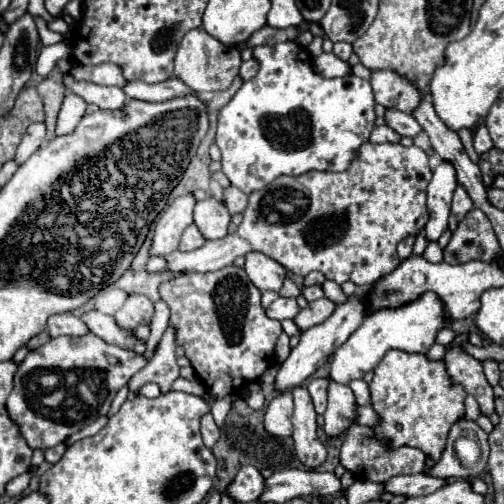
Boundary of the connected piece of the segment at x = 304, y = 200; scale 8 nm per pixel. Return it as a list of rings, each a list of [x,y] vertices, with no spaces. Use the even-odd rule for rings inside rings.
[[[368,142],[346,172],[280,176],[268,188],[252,192],[244,220],[234,234],[222,240],[208,240],[192,252],[176,250],[168,254],[168,270],[212,272],[230,266],[238,256],[262,252],[280,262],[288,272],[300,276],[318,270],[338,284],[350,280],[358,286],[372,286],[400,264],[396,254],[398,242],[424,230],[428,222],[426,188],[430,178],[432,170],[424,150]]]

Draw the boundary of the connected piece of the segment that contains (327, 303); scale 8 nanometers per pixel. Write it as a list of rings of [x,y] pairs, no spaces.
[[[320,298],[316,302],[310,302],[304,310],[298,312],[298,316],[294,318],[294,322],[298,324],[300,330],[308,330],[320,322],[324,322],[332,312],[334,312],[336,304],[328,298]]]

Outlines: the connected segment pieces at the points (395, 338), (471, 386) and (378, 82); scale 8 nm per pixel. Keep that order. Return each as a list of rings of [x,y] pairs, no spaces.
[[[424,292],[418,300],[402,304],[398,308],[380,308],[374,314],[368,314],[360,328],[334,352],[330,378],[338,384],[348,384],[356,378],[362,378],[366,372],[374,370],[384,354],[392,348],[424,354],[430,350],[438,330],[442,330],[446,322],[448,318],[444,312],[444,302],[434,292]]]
[[[458,346],[446,350],[444,362],[446,362],[446,370],[448,370],[452,382],[462,384],[466,388],[466,392],[478,400],[480,410],[486,416],[490,416],[494,412],[494,392],[484,376],[482,362],[478,362],[476,358],[472,358]]]
[[[376,70],[370,78],[374,98],[384,108],[394,108],[402,112],[414,112],[422,98],[428,94],[426,90],[418,88],[412,80],[406,76],[394,72],[394,70]]]

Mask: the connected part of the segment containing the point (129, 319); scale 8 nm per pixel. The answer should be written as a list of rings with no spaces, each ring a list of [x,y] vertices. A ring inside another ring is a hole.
[[[128,296],[124,306],[116,312],[116,322],[122,328],[136,328],[138,324],[150,324],[150,318],[154,314],[154,304],[146,296]]]

